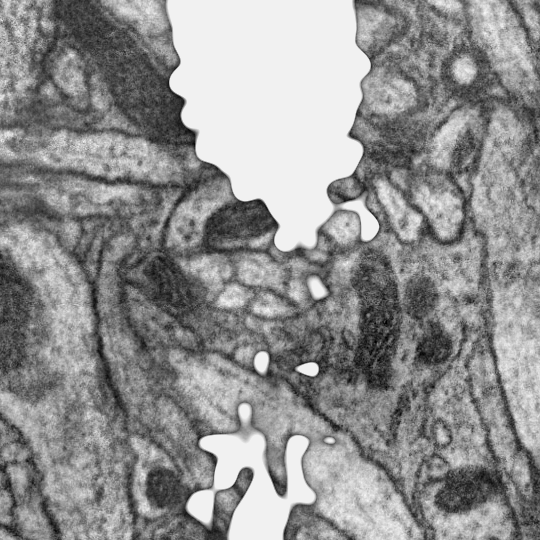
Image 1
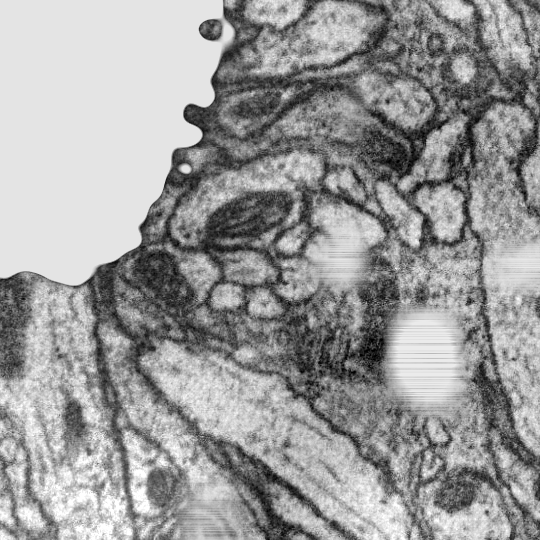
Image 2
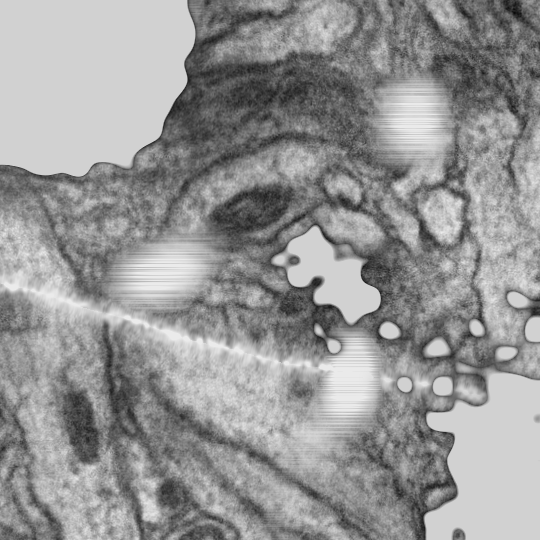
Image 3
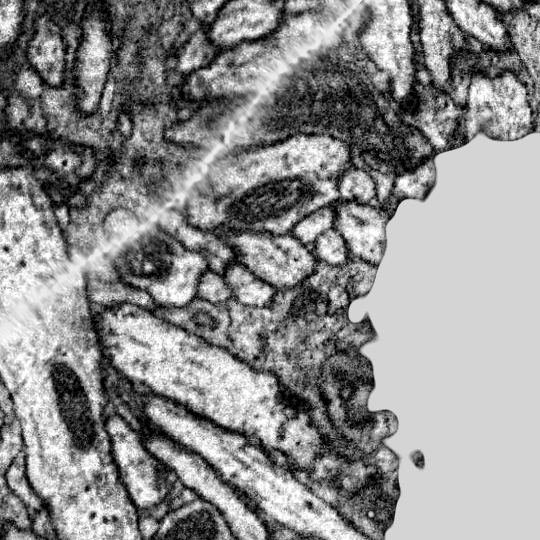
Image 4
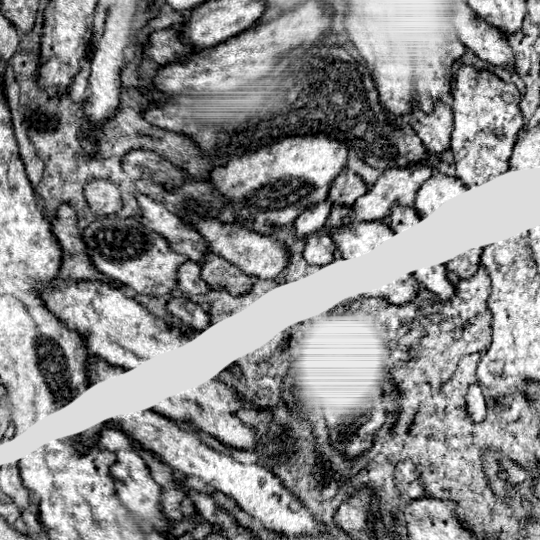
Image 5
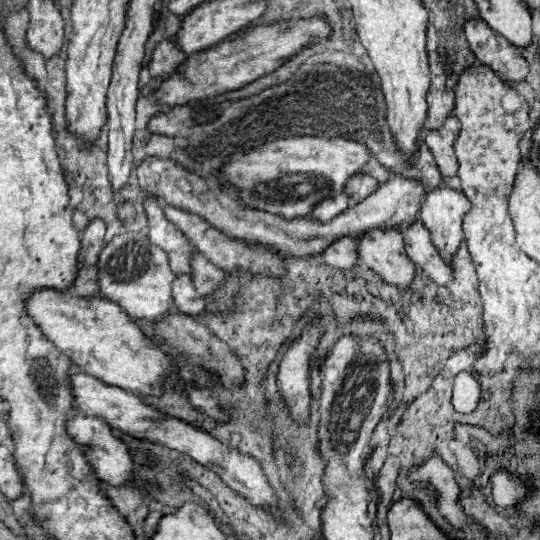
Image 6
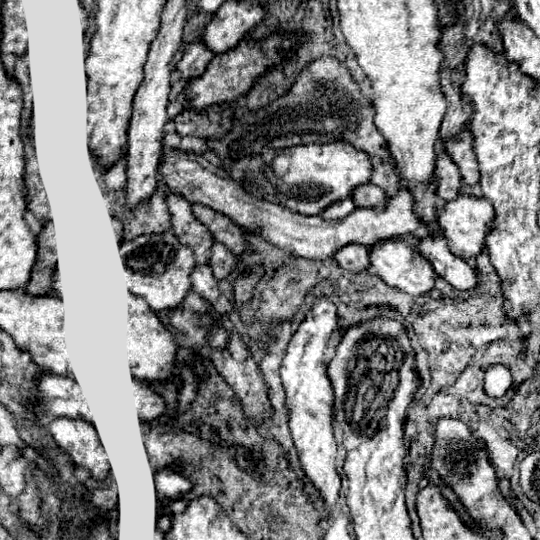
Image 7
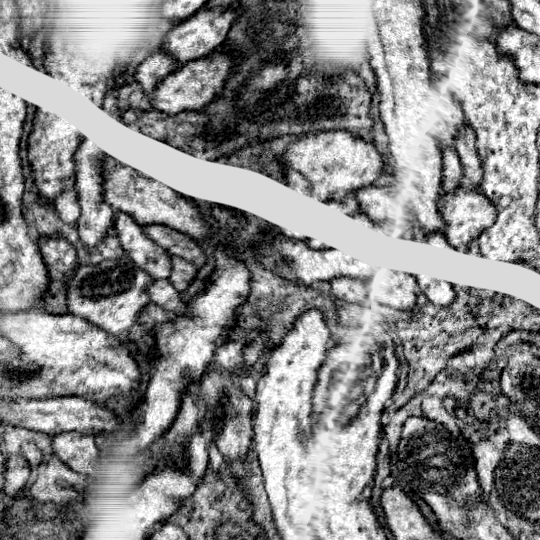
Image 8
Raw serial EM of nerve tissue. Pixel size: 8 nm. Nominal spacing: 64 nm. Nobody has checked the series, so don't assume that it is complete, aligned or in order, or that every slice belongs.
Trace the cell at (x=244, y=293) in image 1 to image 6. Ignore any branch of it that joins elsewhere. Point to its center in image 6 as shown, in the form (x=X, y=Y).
(x=190, y=302)

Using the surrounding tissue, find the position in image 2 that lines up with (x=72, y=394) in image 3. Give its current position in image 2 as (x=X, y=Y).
(x=62, y=387)

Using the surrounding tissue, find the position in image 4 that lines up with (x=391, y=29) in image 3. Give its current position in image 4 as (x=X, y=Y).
(x=405, y=22)

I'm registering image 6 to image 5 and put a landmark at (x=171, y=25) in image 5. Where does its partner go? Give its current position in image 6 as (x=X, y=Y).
(x=180, y=32)

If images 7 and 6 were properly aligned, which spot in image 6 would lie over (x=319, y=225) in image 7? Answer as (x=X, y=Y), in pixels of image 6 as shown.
(x=311, y=221)

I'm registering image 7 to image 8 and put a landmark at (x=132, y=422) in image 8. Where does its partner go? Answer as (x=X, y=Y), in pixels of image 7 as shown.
(x=160, y=400)

